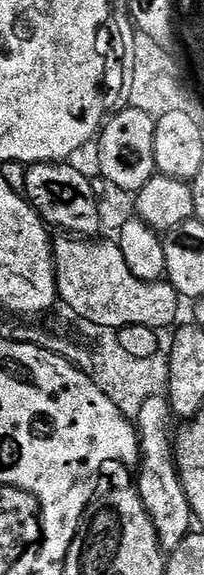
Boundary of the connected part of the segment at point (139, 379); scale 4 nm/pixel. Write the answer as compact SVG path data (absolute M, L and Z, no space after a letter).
M85 319L77 320L79 331L90 339L96 339L99 350L94 353L96 384L102 389L119 412L128 419L135 420L142 411L142 405L150 397L165 394L169 383L169 363L165 354L154 357L133 357L118 342L118 329L112 326L97 325Z

